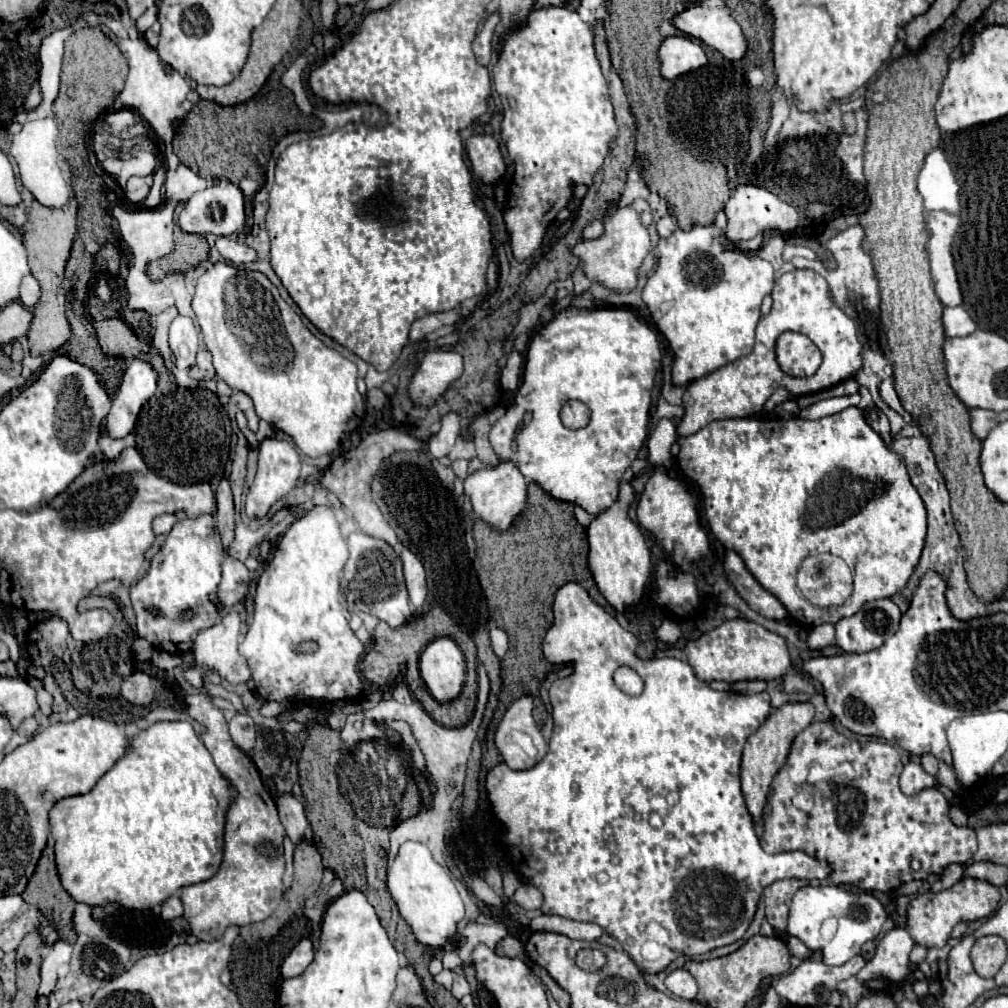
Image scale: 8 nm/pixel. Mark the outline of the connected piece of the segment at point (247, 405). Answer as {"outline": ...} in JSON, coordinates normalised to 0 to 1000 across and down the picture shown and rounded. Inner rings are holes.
{"outline":[[[233,388],[233,390],[229,392],[229,398],[227,398],[227,400],[229,400],[231,404],[243,408],[243,412],[245,412],[245,416],[247,416],[247,426],[249,426],[249,428],[255,428],[257,414],[255,414],[253,408],[251,408],[251,398],[249,398],[249,394],[247,394],[245,390],[241,390],[241,388]]]}

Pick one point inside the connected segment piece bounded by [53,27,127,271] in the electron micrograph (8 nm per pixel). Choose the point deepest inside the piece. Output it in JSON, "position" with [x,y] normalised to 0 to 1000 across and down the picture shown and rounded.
{"position":[93,68]}

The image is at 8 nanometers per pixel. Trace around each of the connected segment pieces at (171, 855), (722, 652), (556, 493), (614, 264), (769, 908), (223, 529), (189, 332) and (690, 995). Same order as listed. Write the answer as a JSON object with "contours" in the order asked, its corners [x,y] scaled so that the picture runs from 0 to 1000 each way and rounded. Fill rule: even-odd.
{"contours":[[[[160,715],[150,719],[130,733],[128,747],[96,775],[92,785],[61,793],[49,805],[57,866],[63,882],[74,894],[90,900],[118,896],[126,902],[150,902],[174,888],[180,880],[209,872],[221,852],[223,809],[233,791],[233,781],[213,761],[209,747],[189,717]]],[[[738,613],[717,616],[713,622],[697,628],[693,634],[682,638],[682,656],[695,676],[765,676],[777,672],[785,664],[785,650],[779,634],[771,628]]],[[[563,305],[563,307],[557,307],[551,316],[547,320],[543,320],[531,334],[529,338],[525,340],[525,346],[523,346],[523,358],[521,358],[521,370],[519,370],[519,380],[511,392],[511,400],[503,406],[503,410],[489,422],[487,430],[485,430],[485,439],[489,443],[489,447],[493,449],[493,453],[497,457],[509,457],[515,467],[519,469],[521,475],[525,477],[531,477],[535,479],[545,491],[549,491],[551,495],[557,495],[557,497],[564,497],[564,499],[570,499],[570,501],[576,501],[582,509],[586,511],[594,511],[596,507],[600,507],[602,503],[606,503],[610,499],[610,493],[612,493],[612,485],[614,485],[614,475],[618,473],[618,469],[626,463],[626,459],[630,457],[640,434],[642,434],[642,418],[644,418],[644,404],[646,404],[646,384],[650,380],[650,370],[652,366],[656,364],[656,348],[654,348],[654,338],[652,338],[652,330],[642,324],[640,320],[636,320],[628,309],[624,307],[572,307],[572,305]],[[566,396],[572,396],[572,398],[578,398],[584,408],[586,408],[586,416],[582,420],[582,424],[578,426],[563,426],[557,416],[555,416],[555,410],[557,410],[557,404],[566,398]],[[513,436],[513,447],[507,445],[509,438]]],[[[606,203],[600,209],[598,233],[592,237],[576,237],[568,245],[568,253],[574,257],[574,263],[580,275],[594,279],[598,285],[610,291],[624,291],[632,285],[632,267],[636,265],[640,253],[644,251],[644,231],[636,221],[634,211],[626,203]]],[[[777,872],[769,874],[757,884],[757,894],[759,894],[759,910],[765,920],[771,924],[781,922],[781,906],[785,898],[785,890],[791,882],[799,880],[801,874],[797,872]]],[[[221,475],[215,481],[213,487],[215,493],[215,509],[213,509],[213,519],[219,531],[219,539],[221,545],[225,545],[231,537],[231,525],[233,525],[233,507],[231,507],[231,491],[229,491],[229,483],[227,477]]],[[[176,314],[170,320],[168,328],[168,344],[176,354],[176,364],[178,366],[188,366],[193,362],[193,352],[197,344],[195,336],[195,326],[188,314]]],[[[678,959],[668,961],[668,963],[660,969],[660,979],[662,979],[668,987],[672,987],[672,989],[676,989],[676,991],[688,993],[689,987],[691,987],[689,969],[688,969],[682,961],[678,961]]]]}

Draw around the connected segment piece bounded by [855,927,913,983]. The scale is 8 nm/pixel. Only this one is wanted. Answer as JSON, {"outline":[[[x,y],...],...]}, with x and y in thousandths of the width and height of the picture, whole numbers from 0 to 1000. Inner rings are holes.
{"outline":[[[888,920],[884,922],[872,936],[868,949],[860,953],[860,957],[848,969],[852,973],[862,973],[872,967],[880,969],[882,973],[894,975],[904,973],[904,959],[902,959],[902,945],[904,945],[904,930],[898,922]]]}

